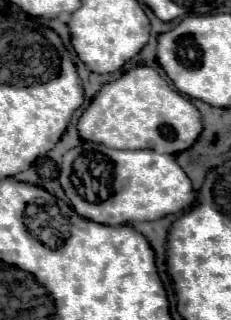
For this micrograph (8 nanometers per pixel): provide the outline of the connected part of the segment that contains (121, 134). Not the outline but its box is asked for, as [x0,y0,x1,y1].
[78,66,202,154]

